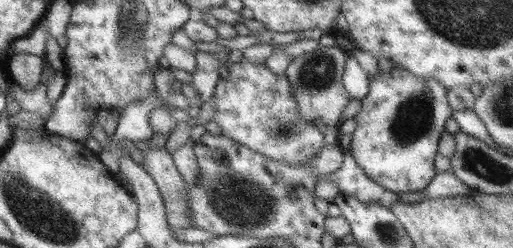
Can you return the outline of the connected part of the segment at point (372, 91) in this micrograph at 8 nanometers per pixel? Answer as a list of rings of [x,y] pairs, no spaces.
[[[394,67],[388,73],[370,76],[368,94],[361,100],[360,112],[354,117],[358,124],[350,144],[351,154],[370,180],[397,193],[424,191],[437,175],[434,158],[445,124],[452,117],[447,90],[435,78],[422,78],[405,69]]]

